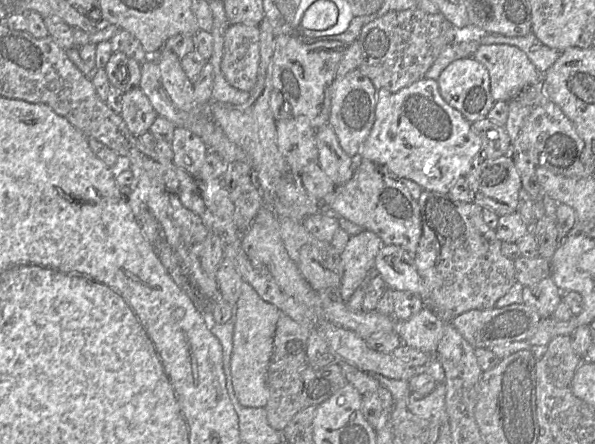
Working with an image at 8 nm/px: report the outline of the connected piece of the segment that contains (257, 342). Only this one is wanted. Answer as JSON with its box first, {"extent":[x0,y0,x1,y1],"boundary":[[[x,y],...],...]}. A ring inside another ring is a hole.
{"extent":[230,281,279,407],"boundary":[[[243,281],[240,296],[234,305],[230,370],[234,394],[244,407],[265,407],[267,404],[267,371],[279,315],[276,306],[264,301],[250,284]]]}

